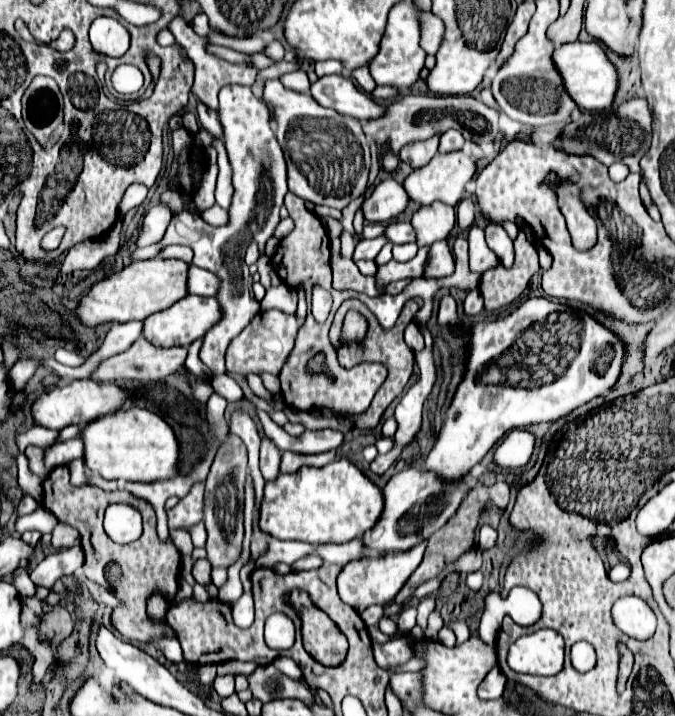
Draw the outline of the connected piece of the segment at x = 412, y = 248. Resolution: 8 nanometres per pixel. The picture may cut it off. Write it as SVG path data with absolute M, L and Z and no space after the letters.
M415 244L393 246L393 260L397 260L397 262L409 262L411 258L415 258L415 254L417 254L417 246Z

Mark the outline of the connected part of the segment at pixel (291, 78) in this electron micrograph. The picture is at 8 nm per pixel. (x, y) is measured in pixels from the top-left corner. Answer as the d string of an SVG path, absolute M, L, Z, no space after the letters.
M305 72L283 74L283 76L281 76L281 82L283 82L285 88L295 90L295 92L309 92L309 88L311 88L311 82L309 82L309 78L307 78Z

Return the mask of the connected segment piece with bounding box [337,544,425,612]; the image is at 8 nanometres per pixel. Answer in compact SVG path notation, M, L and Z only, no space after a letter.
M419 544L407 552L395 552L395 554L383 556L383 558L363 558L363 560L349 562L347 566L343 566L343 570L337 576L337 588L339 588L341 600L359 612L367 610L373 604L379 604L379 606L391 604L393 598L403 588L403 584L409 580L409 576L421 564L423 550L425 550L425 544Z

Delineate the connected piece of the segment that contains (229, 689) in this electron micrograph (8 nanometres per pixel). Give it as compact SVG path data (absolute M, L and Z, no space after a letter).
M215 678L213 690L215 690L221 698L231 696L231 694L235 692L235 688L233 688L233 678Z

